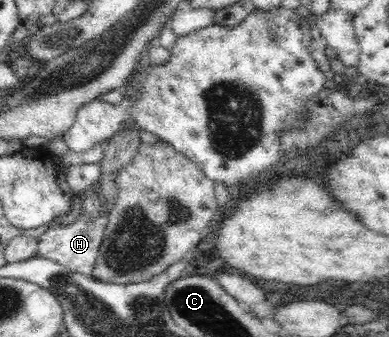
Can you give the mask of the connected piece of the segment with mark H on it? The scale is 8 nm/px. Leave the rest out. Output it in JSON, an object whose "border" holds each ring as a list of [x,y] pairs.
{"border":[[[98,184],[91,185],[91,189],[86,187],[80,194],[84,194],[80,216],[72,224],[55,228],[49,227],[46,232],[41,234],[37,239],[38,255],[55,261],[72,272],[91,276],[96,260],[100,255],[103,236],[106,226],[108,226],[108,218],[110,218],[111,206],[104,199]]]}

